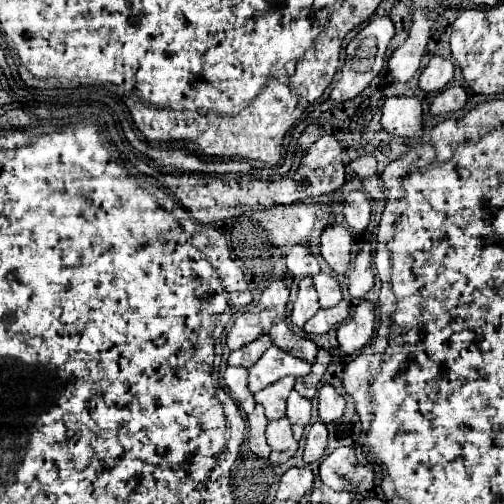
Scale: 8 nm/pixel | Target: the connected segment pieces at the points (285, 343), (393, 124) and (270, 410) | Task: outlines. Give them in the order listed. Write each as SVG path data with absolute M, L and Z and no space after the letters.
M279 320L277 324L273 324L273 328L269 330L269 336L273 340L273 344L297 358L303 358L307 362L315 362L315 356L319 352L319 348L315 346L315 342L311 342L309 338L305 336L299 336L295 334L293 330L289 330L287 322L285 320Z
M391 96L385 100L381 126L393 136L421 136L423 110L415 96Z
M287 376L255 394L255 402L263 406L265 416L269 420L277 420L285 416L285 402L287 402L289 392L293 390L293 384L295 384L295 378Z

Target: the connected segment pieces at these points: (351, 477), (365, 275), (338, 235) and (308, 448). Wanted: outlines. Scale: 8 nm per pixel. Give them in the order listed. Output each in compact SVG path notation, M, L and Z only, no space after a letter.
M347 446L337 448L319 464L319 478L323 484L333 490L351 492L369 496L373 492L373 470L367 464L361 464L355 452Z
M361 250L355 258L355 268L349 276L349 294L353 300L363 300L363 296L373 288L373 266L371 252Z
M345 226L327 228L321 234L321 256L337 274L345 274L351 264L351 232Z
M315 422L309 428L309 434L305 436L305 450L303 450L303 462L313 464L319 462L327 448L327 428L323 422Z

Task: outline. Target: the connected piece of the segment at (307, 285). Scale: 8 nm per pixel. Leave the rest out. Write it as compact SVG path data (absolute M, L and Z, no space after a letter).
M305 276L299 282L299 292L297 292L297 300L293 304L293 312L291 312L291 322L299 328L305 326L305 322L309 318L313 318L319 310L319 302L317 302L317 292L313 288L313 282L309 276Z

